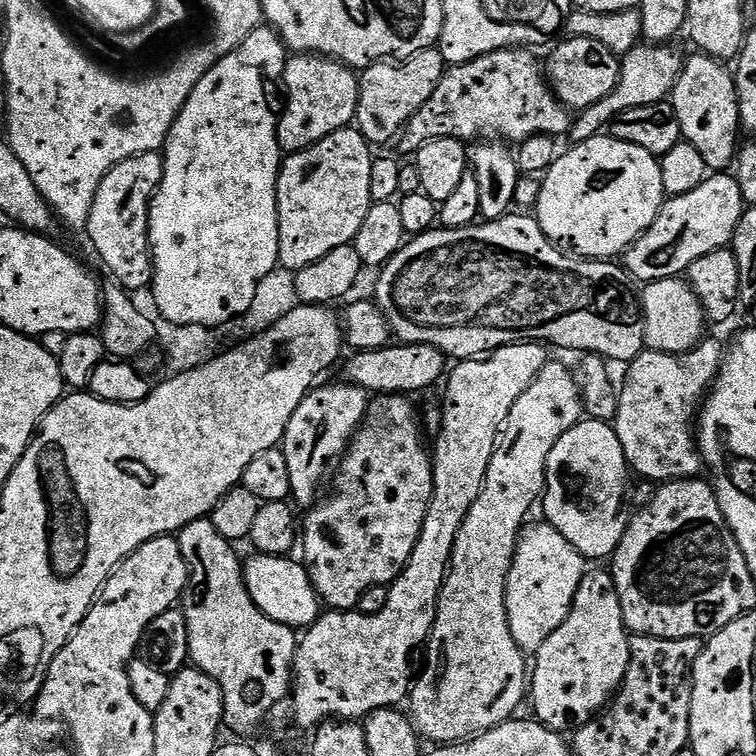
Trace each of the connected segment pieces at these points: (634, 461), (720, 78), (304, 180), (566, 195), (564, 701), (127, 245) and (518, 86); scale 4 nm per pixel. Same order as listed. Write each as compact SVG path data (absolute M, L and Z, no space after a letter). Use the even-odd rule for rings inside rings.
M705 338L692 349L678 356L661 352L643 351L627 365L628 373L624 376L624 385L619 385L619 400L614 427L618 442L622 442L622 454L629 469L645 481L667 482L669 480L691 480L702 472L702 457L698 447L698 436L694 431L694 421L698 409L707 397L720 368L724 364L726 348L716 340Z
M692 54L683 61L680 77L672 87L670 103L680 123L681 137L702 154L706 166L720 174L733 167L741 143L742 121L740 99L736 93L736 77L727 63L712 56Z
M349 126L340 128L334 134L322 138L318 143L293 152L281 163L280 177L276 187L276 205L278 206L278 226L280 227L279 267L299 270L318 262L318 258L326 258L330 250L338 250L338 246L352 244L358 230L362 230L362 222L366 222L366 214L372 209L370 194L370 170L374 159L373 149L359 128Z
M601 134L581 144L572 144L569 152L561 151L543 173L540 193L534 209L536 220L546 238L562 251L589 260L611 261L623 257L629 246L658 218L665 202L662 170L657 157L642 146L622 142L610 134Z
M589 570L582 578L582 586L578 586L578 594L574 594L574 602L566 622L562 622L562 626L558 626L558 630L554 630L554 634L550 634L550 638L546 638L546 642L542 642L542 646L534 654L536 668L534 664L530 672L530 704L532 700L532 708L536 711L533 712L535 719L561 734L575 733L576 729L597 719L624 682L630 662L629 639L630 633L624 627L616 579L611 571Z
M143 152L134 158L118 162L102 178L98 194L92 203L86 235L102 263L108 267L111 279L129 294L137 294L152 282L152 247L148 237L148 219L152 197L164 177L164 158L160 152Z
M524 46L500 48L469 64L449 67L438 82L434 94L430 94L426 106L422 106L422 110L418 110L418 114L414 114L414 118L410 118L410 122L404 125L404 130L398 137L401 150L414 154L434 138L454 138L465 142L495 141L499 138L509 145L519 146L525 140L535 140L538 136L560 138L563 132L565 135L571 129L573 117L552 91L545 65L541 61L539 64L532 52L535 51Z

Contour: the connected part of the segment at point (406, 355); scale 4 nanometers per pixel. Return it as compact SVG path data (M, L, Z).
M393 343L387 348L356 352L348 364L347 383L357 384L370 394L413 394L424 392L431 384L439 385L445 379L446 357L442 350L429 344Z

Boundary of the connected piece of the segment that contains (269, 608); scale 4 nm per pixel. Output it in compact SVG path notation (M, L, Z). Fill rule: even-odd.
M252 554L242 564L244 581L254 606L258 606L258 610L262 610L266 618L293 630L305 630L321 616L322 601L316 595L316 587L308 577L307 568L299 559L292 559L288 556Z

